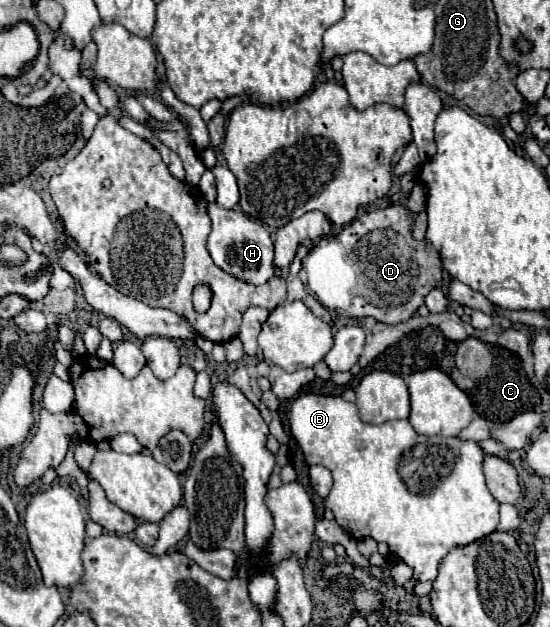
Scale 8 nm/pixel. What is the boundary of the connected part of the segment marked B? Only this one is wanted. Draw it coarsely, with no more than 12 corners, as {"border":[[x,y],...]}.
{"border":[[299,396],[325,506],[417,580],[497,530],[485,450]]}

